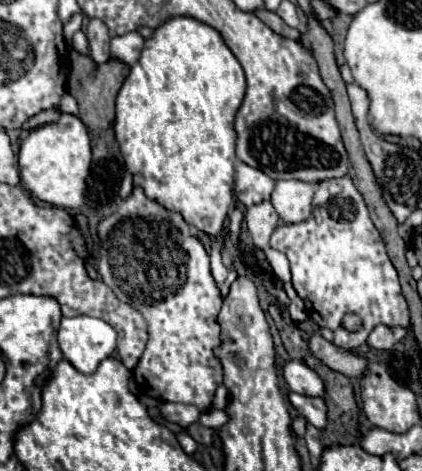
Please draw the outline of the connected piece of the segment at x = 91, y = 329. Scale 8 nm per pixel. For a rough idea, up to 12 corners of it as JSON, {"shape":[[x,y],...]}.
{"shape":[[63,317],[59,349],[93,373],[115,351],[115,329],[95,317]]}

